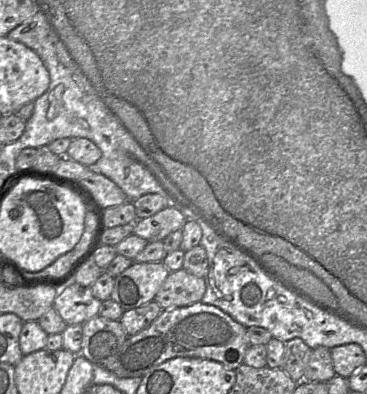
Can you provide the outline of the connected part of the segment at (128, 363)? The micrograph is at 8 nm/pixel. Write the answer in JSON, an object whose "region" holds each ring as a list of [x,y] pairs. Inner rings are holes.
{"region":[[[201,301],[192,305],[165,309],[145,329],[128,336],[120,349],[106,358],[103,367],[119,377],[143,377],[151,368],[174,358],[213,360],[226,369],[236,370],[249,345],[244,326],[216,306]]]}

